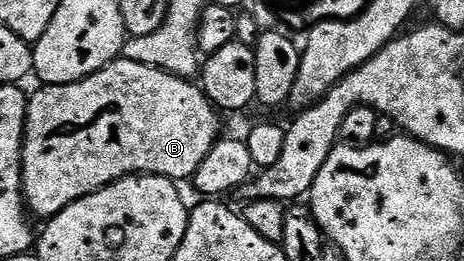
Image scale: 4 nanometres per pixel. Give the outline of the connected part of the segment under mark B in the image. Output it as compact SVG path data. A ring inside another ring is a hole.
M120 57L87 79L76 83L40 86L38 88L40 91L36 95L32 94L27 100L27 124L21 140L21 194L28 212L32 216L40 215L40 220L46 221L52 215L61 213L61 209L73 205L73 201L81 201L81 197L97 193L103 187L109 186L110 183L115 183L118 179L124 179L130 175L160 175L176 181L190 180L197 173L201 161L205 161L205 157L209 157L209 149L213 149L213 145L218 143L221 138L221 132L219 132L220 112L211 104L211 100L203 92L202 86L195 84L194 87L191 83L194 82L182 75L170 75L159 67L150 67L144 63Z

